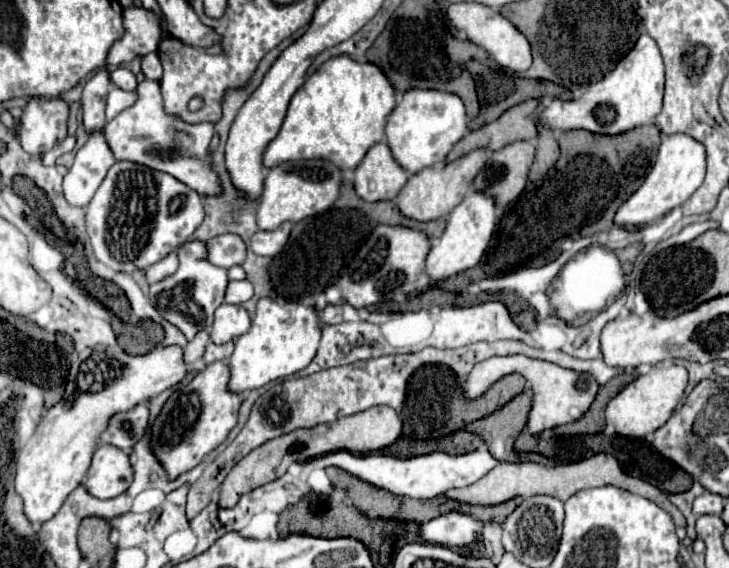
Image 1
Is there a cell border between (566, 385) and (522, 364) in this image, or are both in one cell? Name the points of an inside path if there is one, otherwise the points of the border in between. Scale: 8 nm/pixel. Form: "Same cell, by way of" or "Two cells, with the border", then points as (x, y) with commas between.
Same cell, by way of (561, 387)

